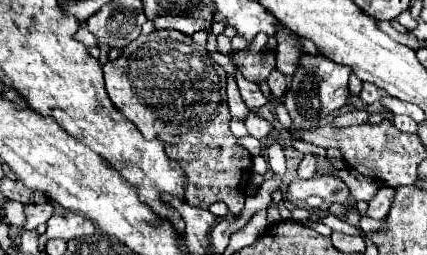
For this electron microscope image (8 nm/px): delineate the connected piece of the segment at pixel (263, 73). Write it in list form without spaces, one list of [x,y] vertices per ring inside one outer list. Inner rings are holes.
[[[259,34],[255,38],[255,42],[251,44],[251,48],[247,48],[243,52],[233,52],[233,56],[231,56],[233,62],[237,64],[237,68],[241,70],[241,74],[247,80],[257,82],[257,84],[263,82],[271,74],[271,70],[273,70],[273,66],[259,54],[265,44],[267,44],[267,36]]]

